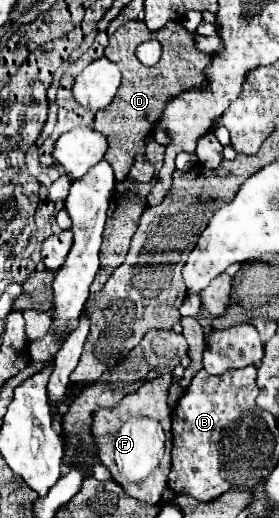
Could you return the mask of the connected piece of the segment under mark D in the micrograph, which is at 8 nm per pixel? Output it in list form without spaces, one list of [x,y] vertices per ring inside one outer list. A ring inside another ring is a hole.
[[[133,19],[133,21],[123,23],[109,37],[109,45],[105,47],[105,57],[111,59],[113,63],[117,63],[123,77],[121,77],[121,87],[119,87],[113,103],[109,107],[105,107],[105,111],[99,111],[95,115],[95,129],[107,137],[105,159],[115,171],[119,193],[125,193],[133,181],[141,181],[141,183],[151,181],[153,167],[149,163],[145,163],[145,159],[143,159],[143,153],[145,153],[143,139],[151,133],[151,127],[153,127],[155,119],[161,115],[165,101],[173,95],[201,87],[201,83],[205,83],[203,69],[209,63],[209,53],[201,53],[195,49],[193,35],[195,33],[187,33],[181,27],[181,23],[167,23],[161,31],[149,31],[145,21]],[[149,39],[157,39],[163,47],[159,63],[155,63],[151,67],[143,65],[135,57],[137,45],[143,41],[149,41]]]

